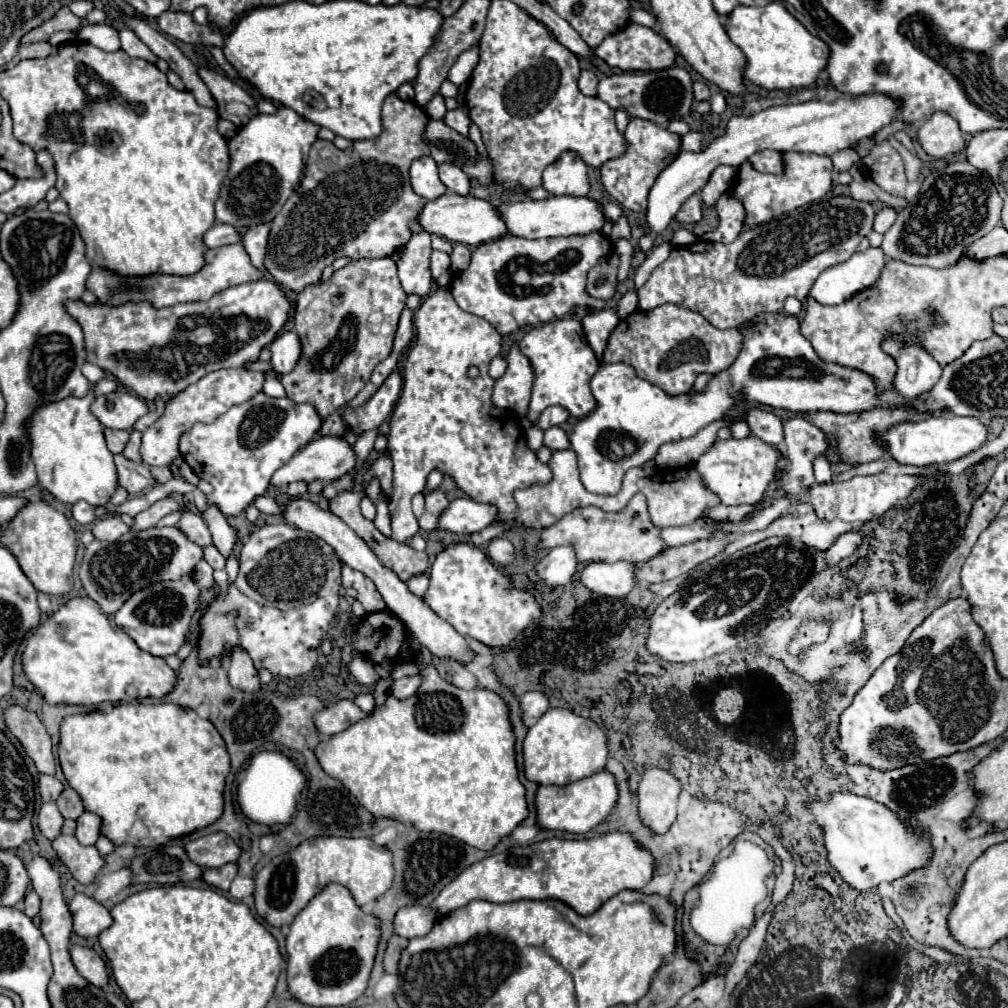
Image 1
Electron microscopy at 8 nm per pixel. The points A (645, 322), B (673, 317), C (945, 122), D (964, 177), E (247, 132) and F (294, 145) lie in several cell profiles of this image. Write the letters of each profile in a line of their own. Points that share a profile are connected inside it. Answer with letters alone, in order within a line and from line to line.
A B
C
D
E F

